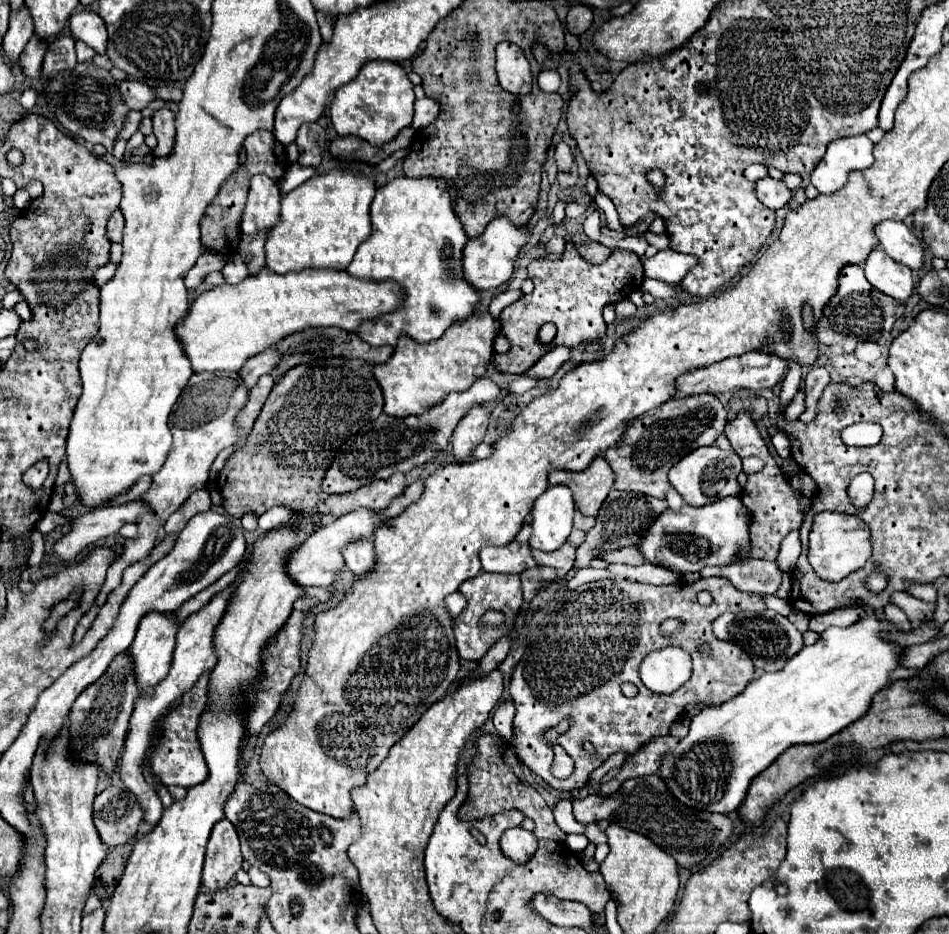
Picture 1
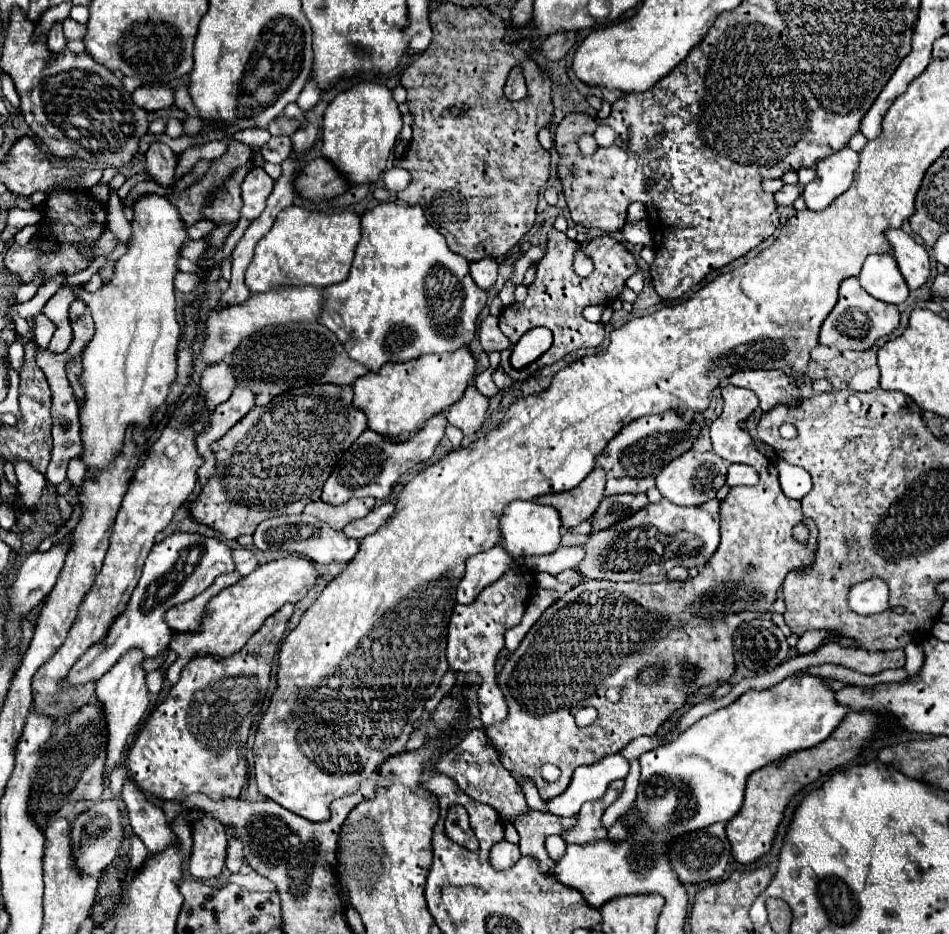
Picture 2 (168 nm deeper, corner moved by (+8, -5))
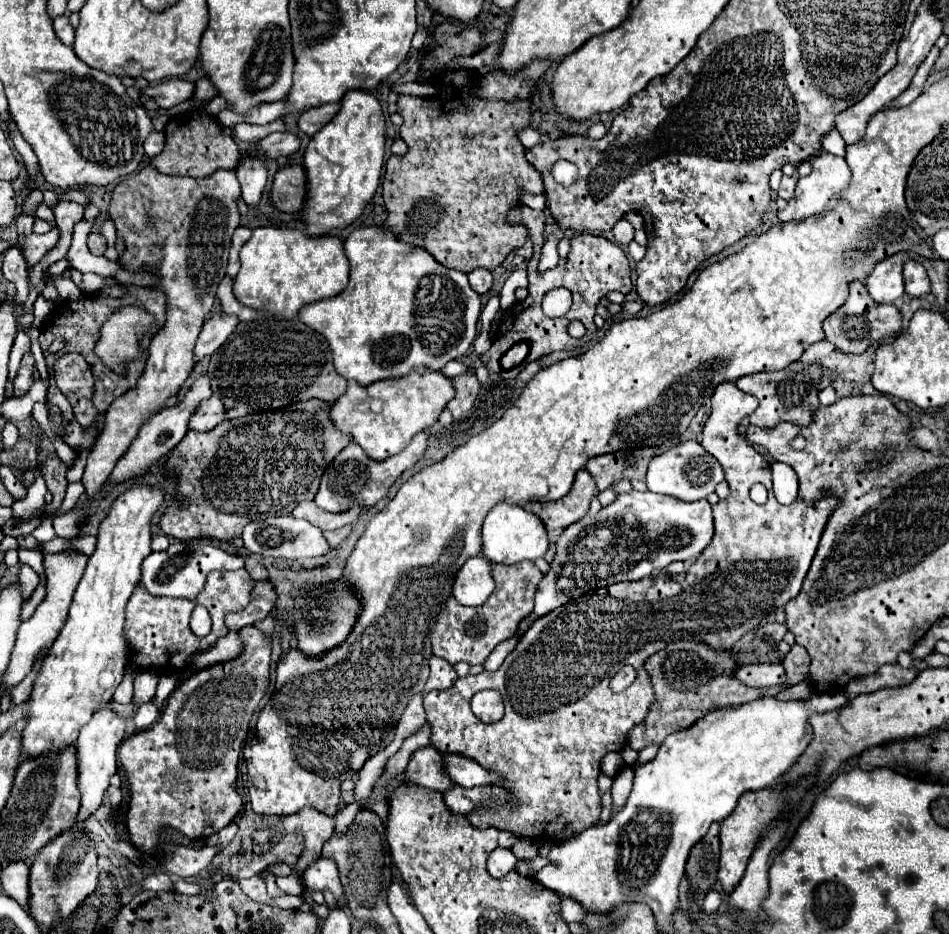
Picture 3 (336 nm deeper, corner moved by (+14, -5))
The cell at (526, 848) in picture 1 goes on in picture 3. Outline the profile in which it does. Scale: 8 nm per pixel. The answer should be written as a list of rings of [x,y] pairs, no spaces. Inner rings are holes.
[[[496,848],[488,858],[488,872],[494,878],[500,878],[500,876],[508,874],[516,866],[516,862],[518,860],[510,848]]]

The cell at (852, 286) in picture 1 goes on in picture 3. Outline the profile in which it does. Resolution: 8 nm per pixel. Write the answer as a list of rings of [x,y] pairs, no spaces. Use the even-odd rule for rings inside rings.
[[[854,280],[850,286],[848,300],[832,314],[828,320],[824,320],[824,334],[826,340],[832,342],[840,352],[850,352],[850,354],[862,354],[872,346],[874,342],[882,340],[884,336],[894,336],[902,328],[902,316],[896,306],[892,304],[874,304],[870,300],[864,282]]]

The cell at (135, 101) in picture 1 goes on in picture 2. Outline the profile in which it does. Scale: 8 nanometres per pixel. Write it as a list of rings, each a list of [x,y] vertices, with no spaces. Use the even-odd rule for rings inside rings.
[[[142,86],[132,94],[132,98],[140,108],[146,108],[148,112],[156,112],[174,104],[174,90],[166,86],[160,86],[160,88]]]

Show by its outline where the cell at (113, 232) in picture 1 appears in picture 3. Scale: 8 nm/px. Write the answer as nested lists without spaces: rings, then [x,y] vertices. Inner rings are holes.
[[[92,232],[92,234],[88,236],[88,248],[90,248],[90,252],[92,252],[94,256],[104,256],[104,252],[108,250],[106,238],[104,238],[102,234],[98,234],[98,232]]]

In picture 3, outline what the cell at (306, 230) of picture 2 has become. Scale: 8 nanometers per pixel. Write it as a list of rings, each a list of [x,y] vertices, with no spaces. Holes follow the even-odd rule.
[[[260,226],[254,228],[252,238],[244,244],[240,252],[242,268],[234,278],[234,296],[258,310],[266,310],[280,318],[296,318],[298,310],[320,298],[330,298],[340,294],[348,284],[350,264],[344,256],[344,242],[338,236],[308,236],[304,230],[282,228],[282,226]]]

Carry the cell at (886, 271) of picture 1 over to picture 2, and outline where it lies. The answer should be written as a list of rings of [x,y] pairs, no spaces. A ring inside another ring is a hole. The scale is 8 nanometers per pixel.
[[[892,254],[868,256],[858,280],[870,296],[886,304],[902,304],[910,294],[906,280]]]

